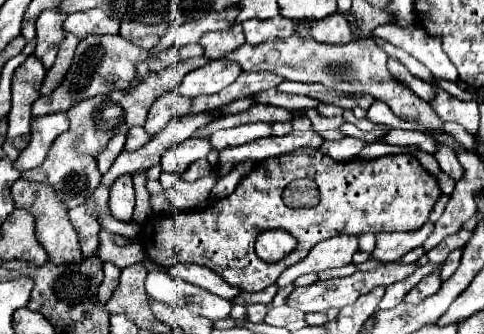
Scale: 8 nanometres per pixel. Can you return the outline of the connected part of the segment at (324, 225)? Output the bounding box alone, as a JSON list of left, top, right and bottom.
[139,152,441,292]

